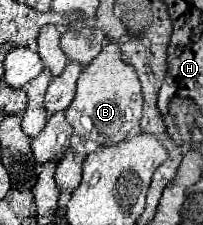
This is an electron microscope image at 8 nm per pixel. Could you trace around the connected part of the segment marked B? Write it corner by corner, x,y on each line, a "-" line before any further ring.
104,43
102,51
92,59
90,65
84,67
76,97
66,109
66,119
74,127
74,133
84,141
96,141
98,145
114,145
126,139
132,129
138,125
142,117
142,89
140,79
130,63
122,59
122,51
118,43

